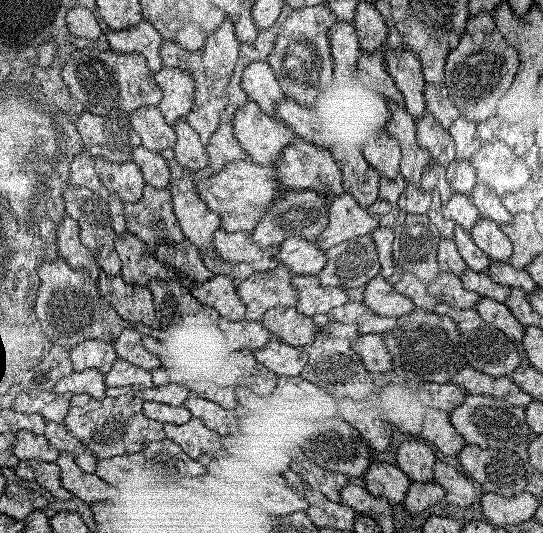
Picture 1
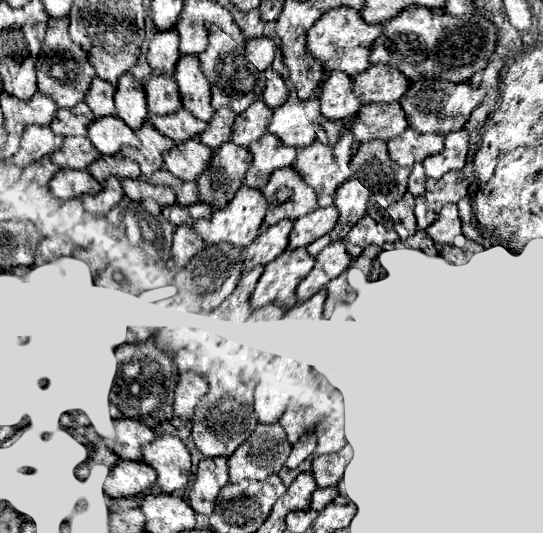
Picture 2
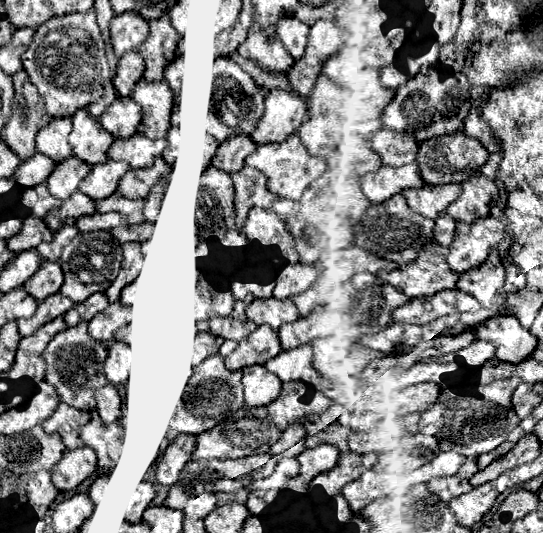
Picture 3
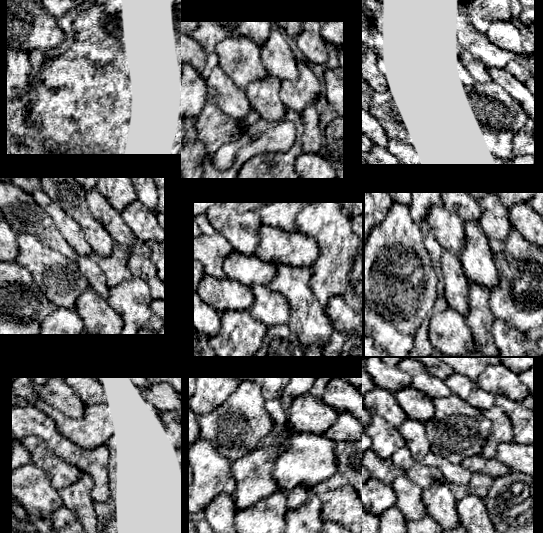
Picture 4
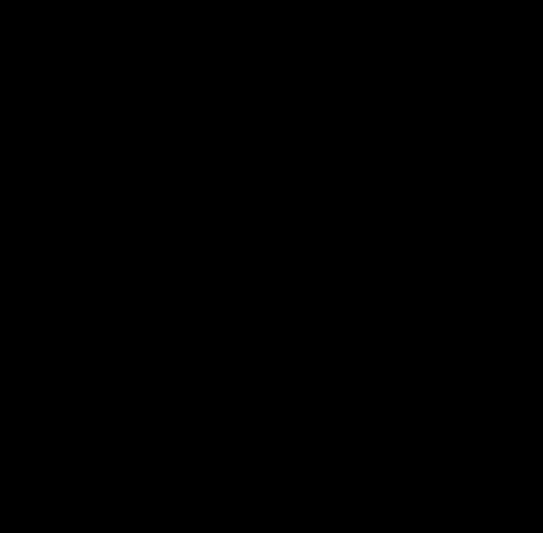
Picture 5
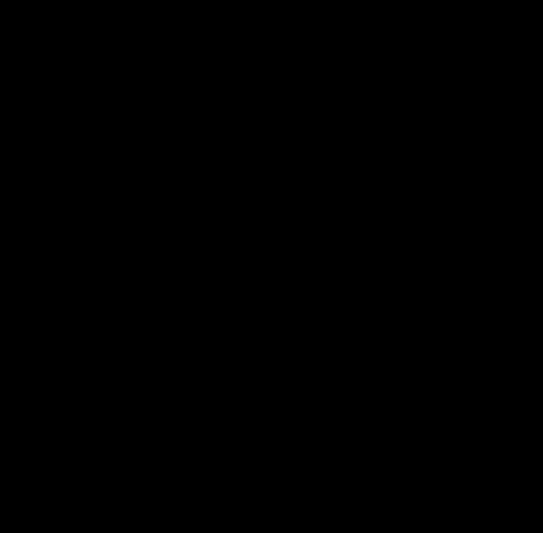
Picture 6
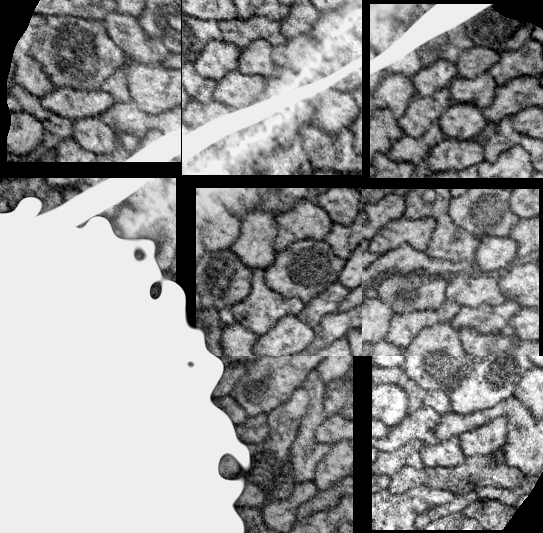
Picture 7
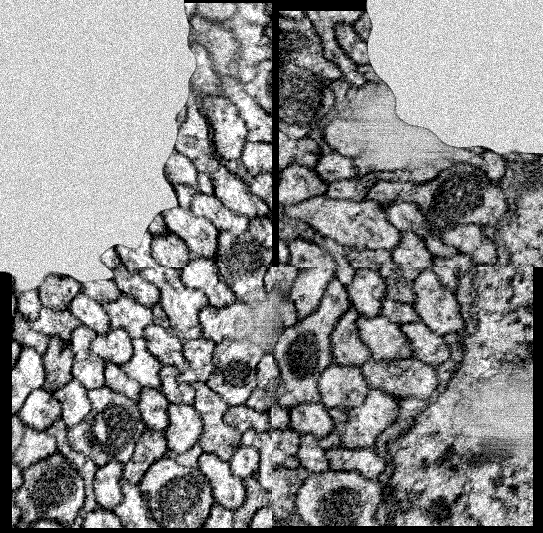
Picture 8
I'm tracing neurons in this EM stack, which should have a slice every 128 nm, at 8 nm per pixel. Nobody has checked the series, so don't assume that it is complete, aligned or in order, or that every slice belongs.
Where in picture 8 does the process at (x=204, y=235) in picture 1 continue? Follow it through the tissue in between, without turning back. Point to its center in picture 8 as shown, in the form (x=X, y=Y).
(x=309, y=259)

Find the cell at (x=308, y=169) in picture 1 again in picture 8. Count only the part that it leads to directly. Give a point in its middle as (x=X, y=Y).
(x=234, y=376)

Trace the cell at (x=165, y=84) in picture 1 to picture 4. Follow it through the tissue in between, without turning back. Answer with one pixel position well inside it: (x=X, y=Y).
(x=307, y=461)

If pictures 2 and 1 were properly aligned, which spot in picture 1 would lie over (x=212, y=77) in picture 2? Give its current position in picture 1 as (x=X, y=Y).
(x=328, y=55)

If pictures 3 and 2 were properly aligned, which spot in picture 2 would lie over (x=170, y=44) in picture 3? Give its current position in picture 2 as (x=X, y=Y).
(x=201, y=29)

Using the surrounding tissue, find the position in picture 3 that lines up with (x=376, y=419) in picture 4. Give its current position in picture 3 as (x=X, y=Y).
(x=12, y=260)

